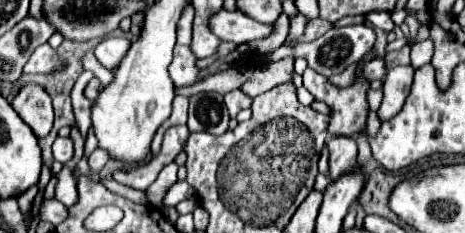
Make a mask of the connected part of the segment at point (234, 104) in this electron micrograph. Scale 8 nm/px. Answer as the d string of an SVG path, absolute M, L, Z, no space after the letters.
M240 88L238 90L232 90L224 96L224 102L228 106L228 112L232 118L236 118L236 114L244 108L250 108L252 106L252 98L248 94L244 94Z

